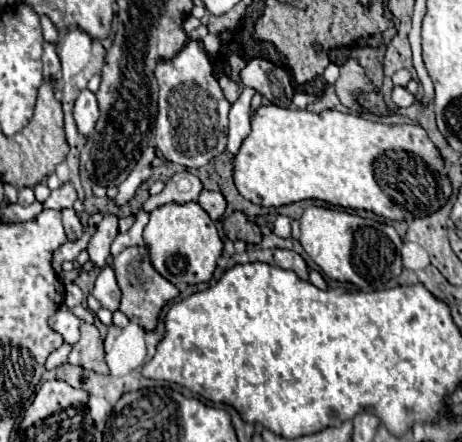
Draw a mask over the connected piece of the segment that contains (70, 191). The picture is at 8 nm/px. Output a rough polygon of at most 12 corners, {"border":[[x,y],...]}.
{"border":[[70,182],[52,190],[44,208],[64,210],[76,202],[76,190]]}

